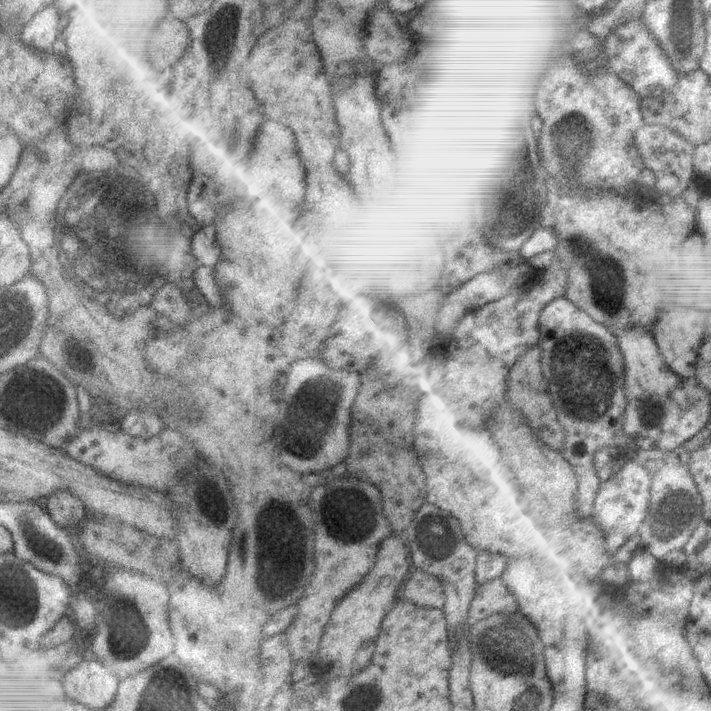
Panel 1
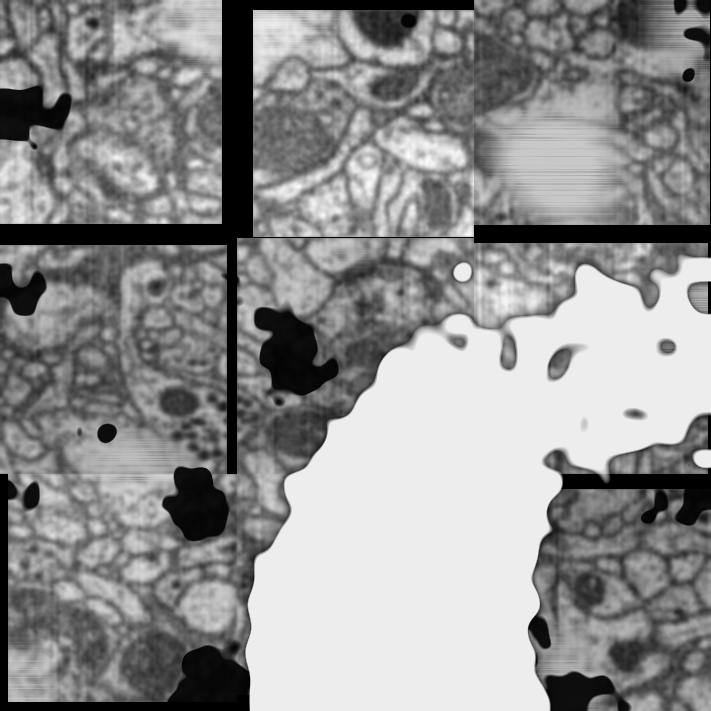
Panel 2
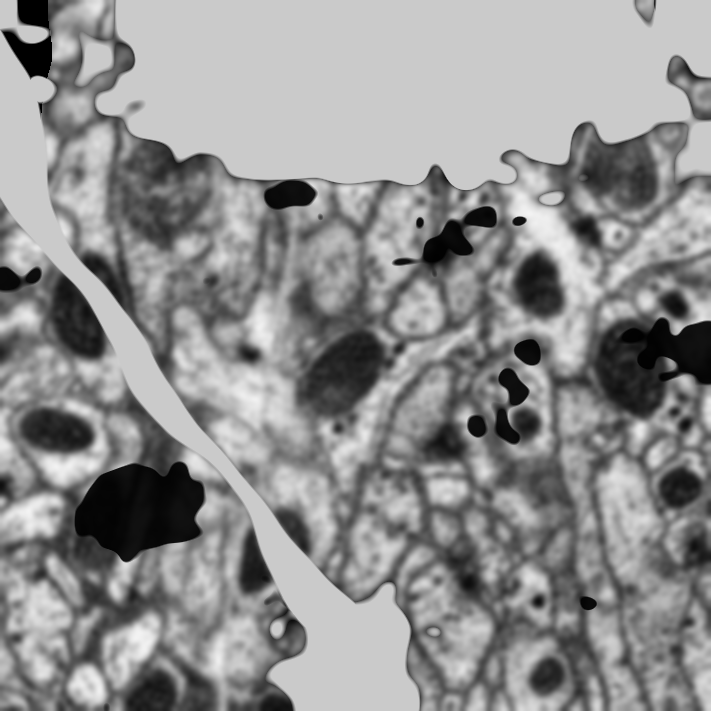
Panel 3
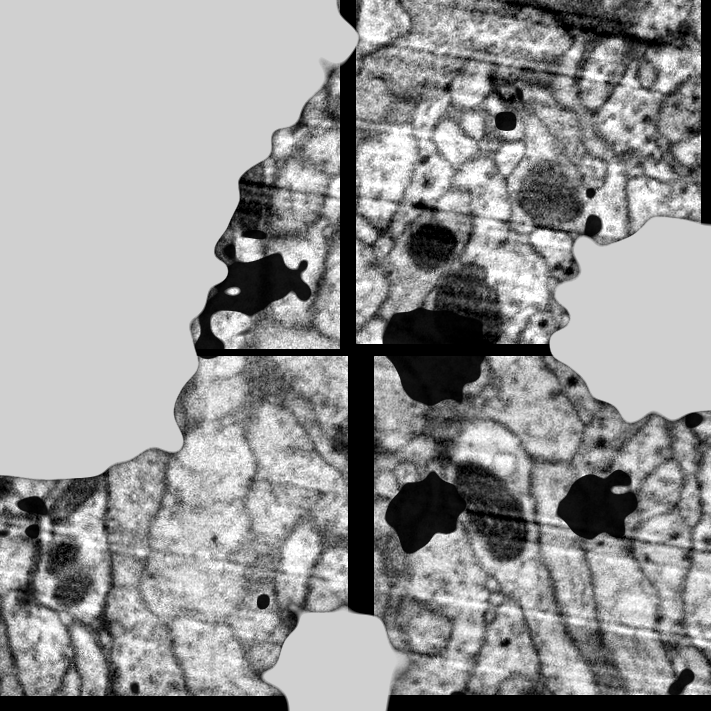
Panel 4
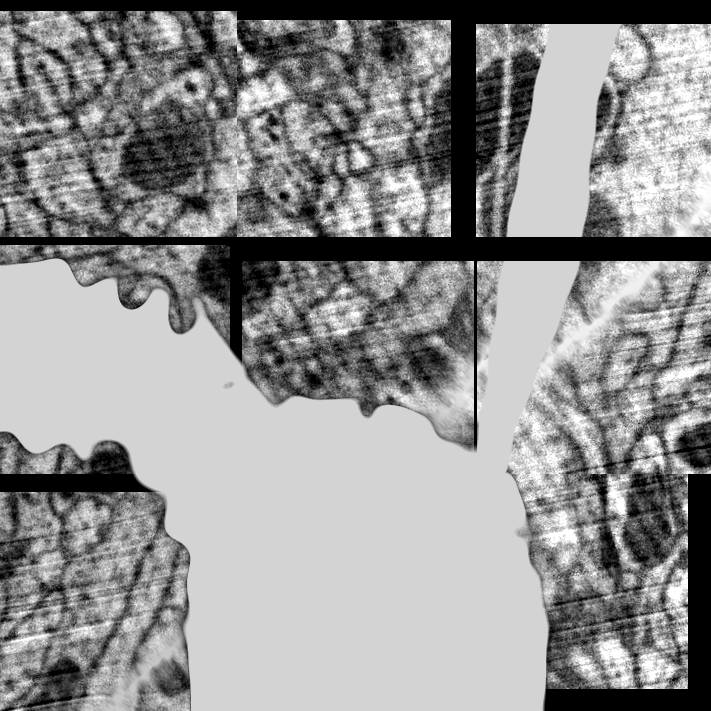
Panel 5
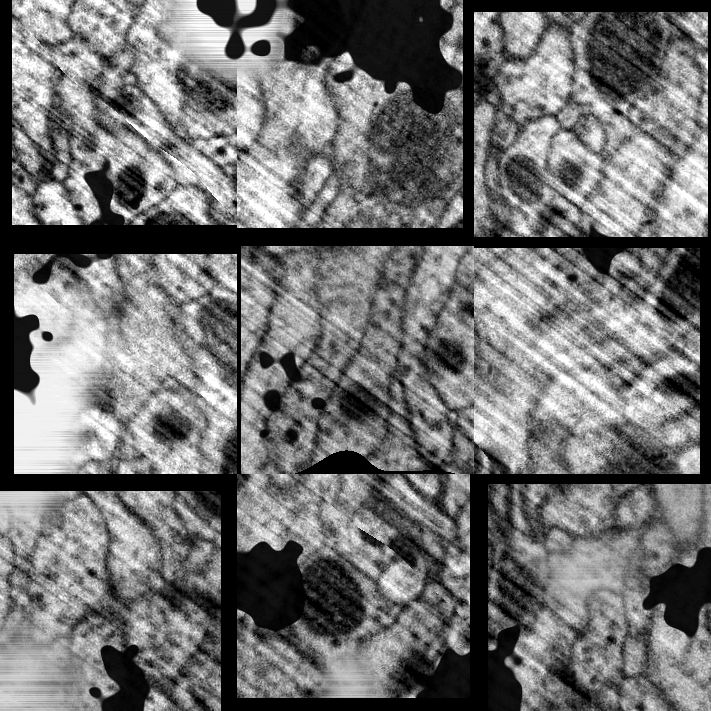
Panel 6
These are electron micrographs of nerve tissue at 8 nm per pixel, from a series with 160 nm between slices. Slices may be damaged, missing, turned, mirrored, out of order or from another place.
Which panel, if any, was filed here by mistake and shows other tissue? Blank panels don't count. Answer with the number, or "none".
2

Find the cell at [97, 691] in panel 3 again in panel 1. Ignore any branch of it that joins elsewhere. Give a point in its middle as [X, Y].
[89, 683]

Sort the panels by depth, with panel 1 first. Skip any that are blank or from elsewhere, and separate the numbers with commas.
1, 6, 3, 5, 4

